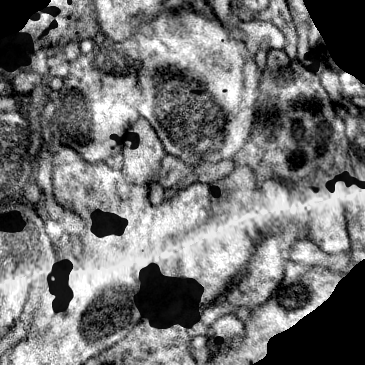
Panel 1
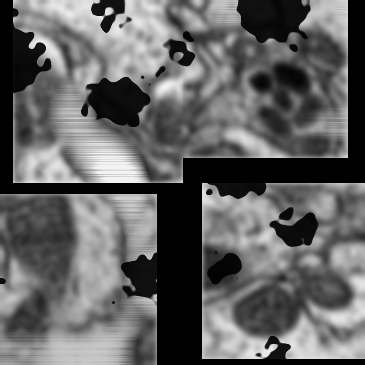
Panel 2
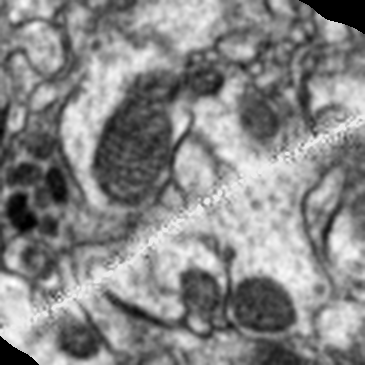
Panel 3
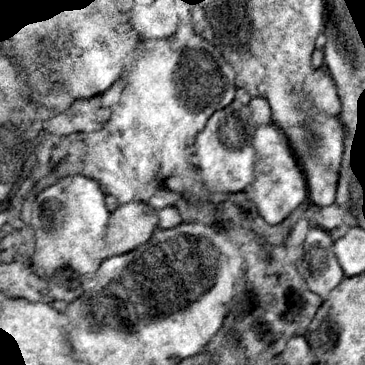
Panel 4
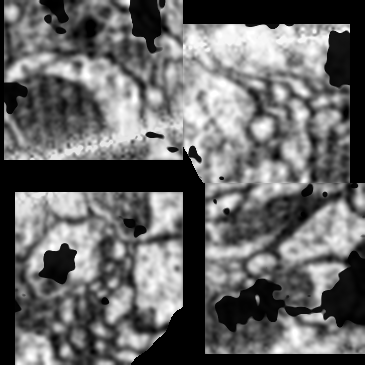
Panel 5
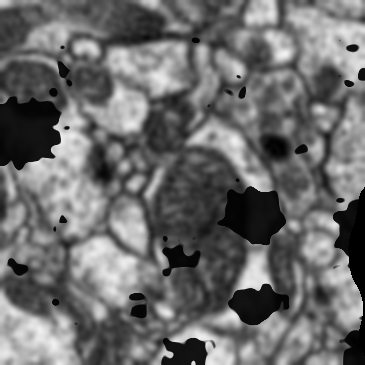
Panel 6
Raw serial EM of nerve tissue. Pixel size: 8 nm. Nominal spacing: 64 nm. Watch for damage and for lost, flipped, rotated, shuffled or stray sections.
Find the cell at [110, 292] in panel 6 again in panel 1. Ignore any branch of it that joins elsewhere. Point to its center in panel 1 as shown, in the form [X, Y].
[99, 99]

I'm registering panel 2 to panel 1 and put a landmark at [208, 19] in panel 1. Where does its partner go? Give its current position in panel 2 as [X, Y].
[117, 278]

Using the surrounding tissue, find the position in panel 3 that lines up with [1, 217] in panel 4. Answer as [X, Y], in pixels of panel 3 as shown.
[297, 83]

